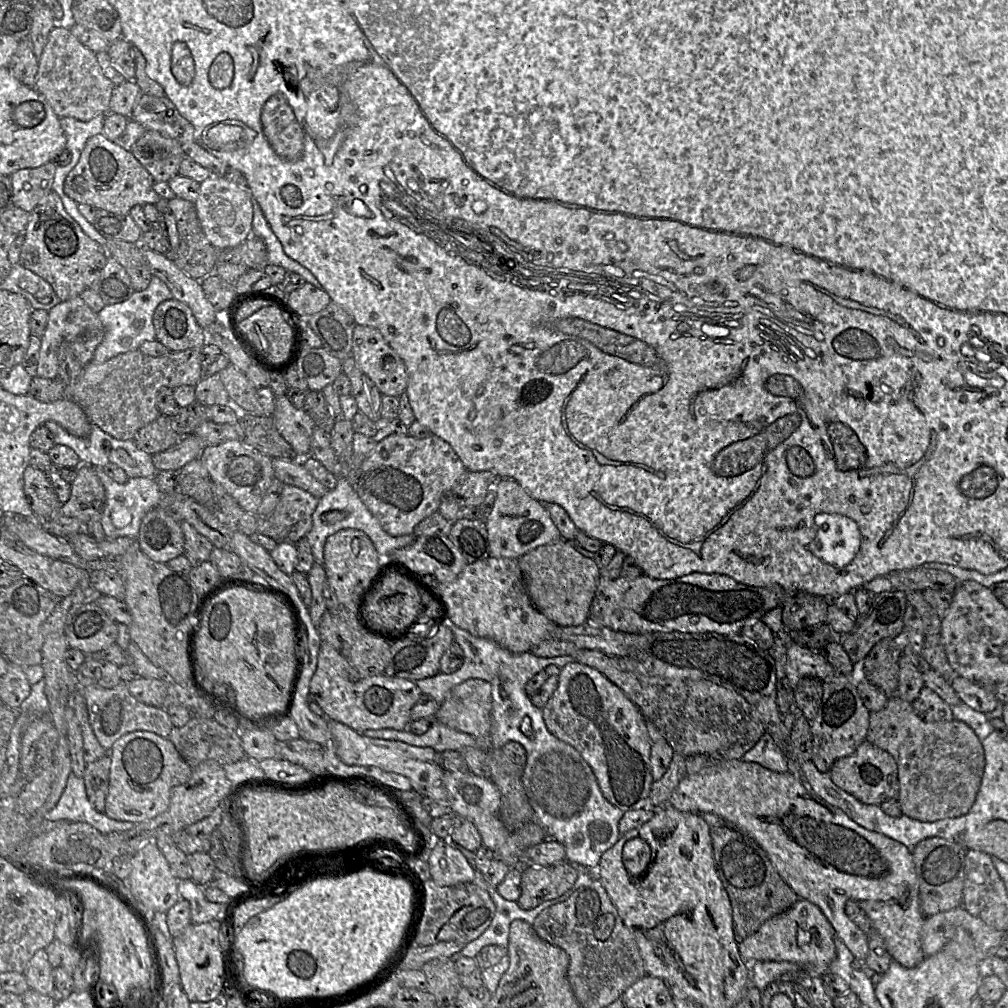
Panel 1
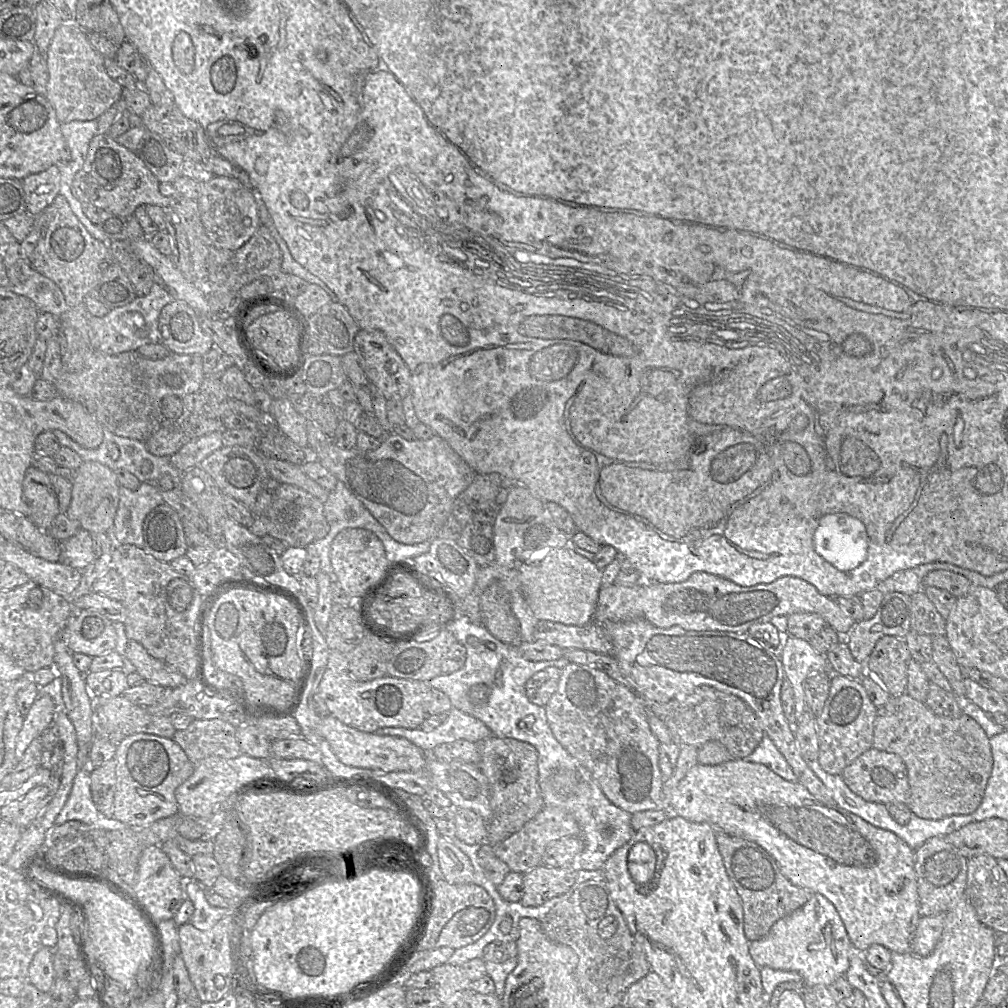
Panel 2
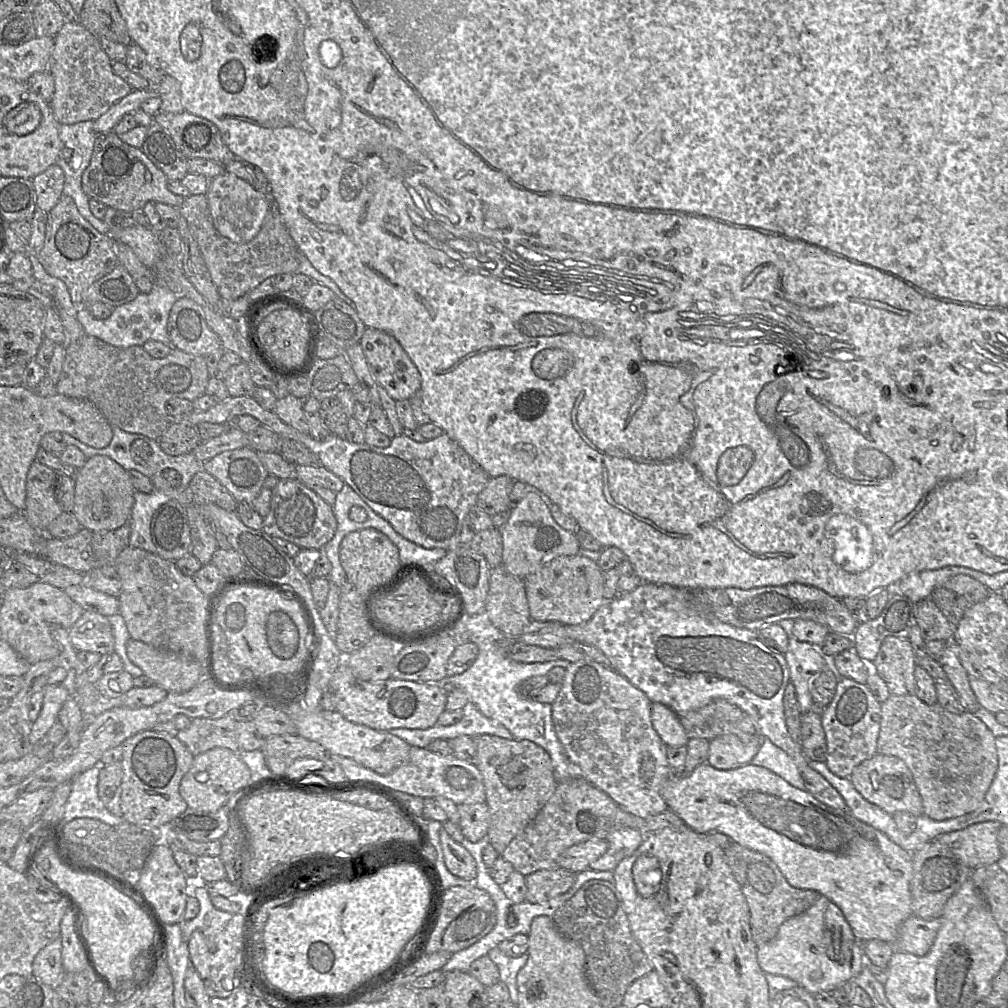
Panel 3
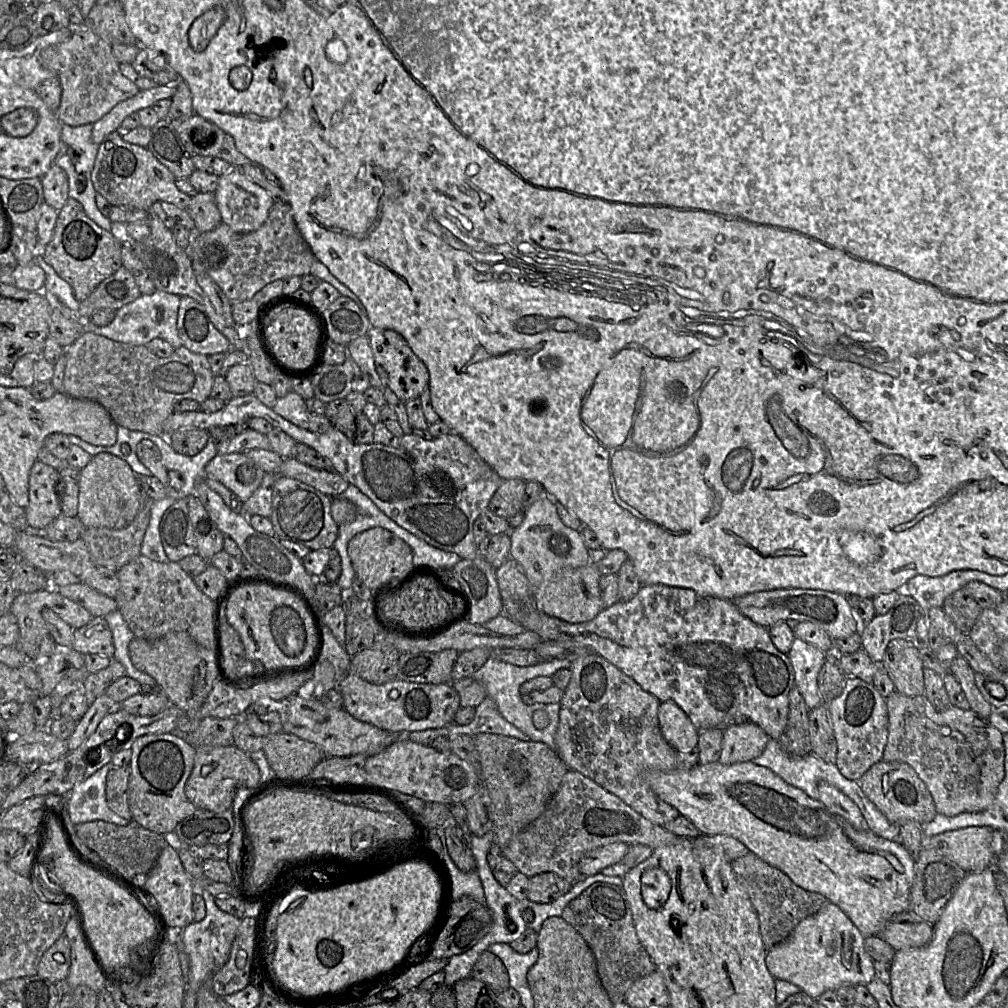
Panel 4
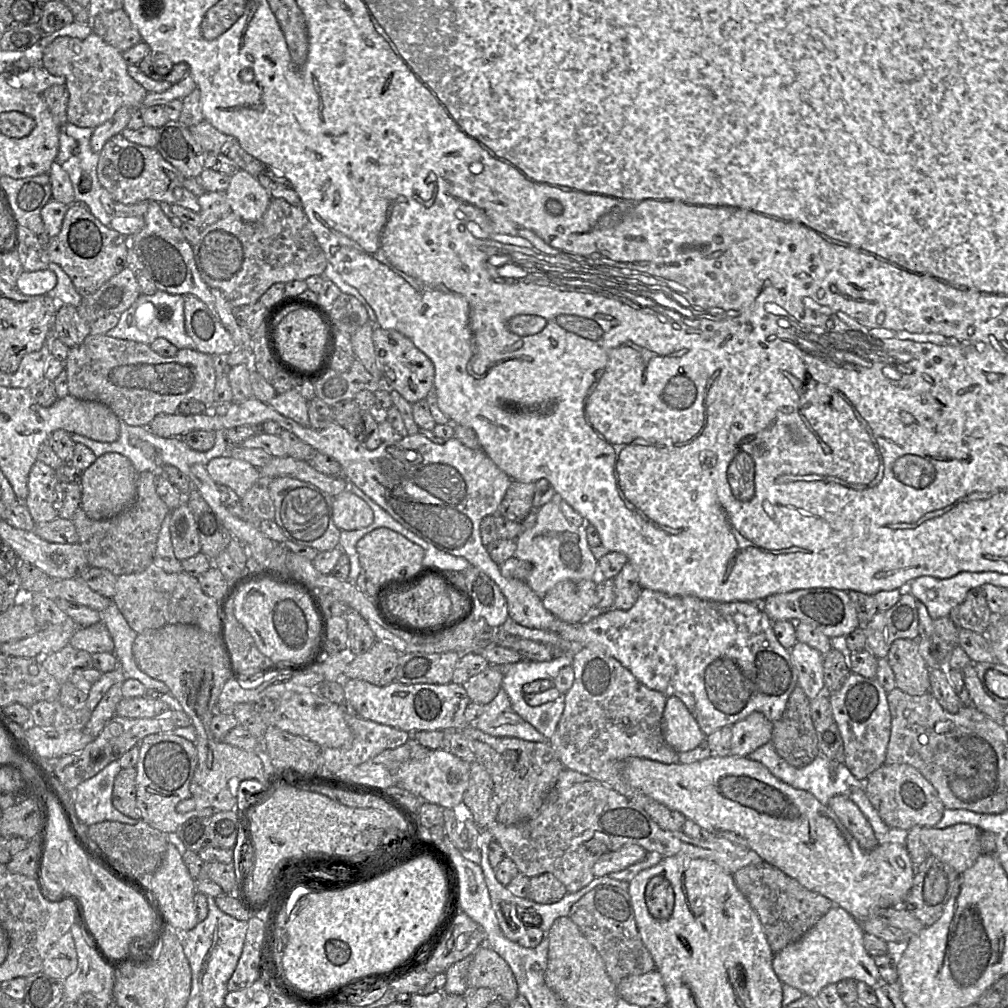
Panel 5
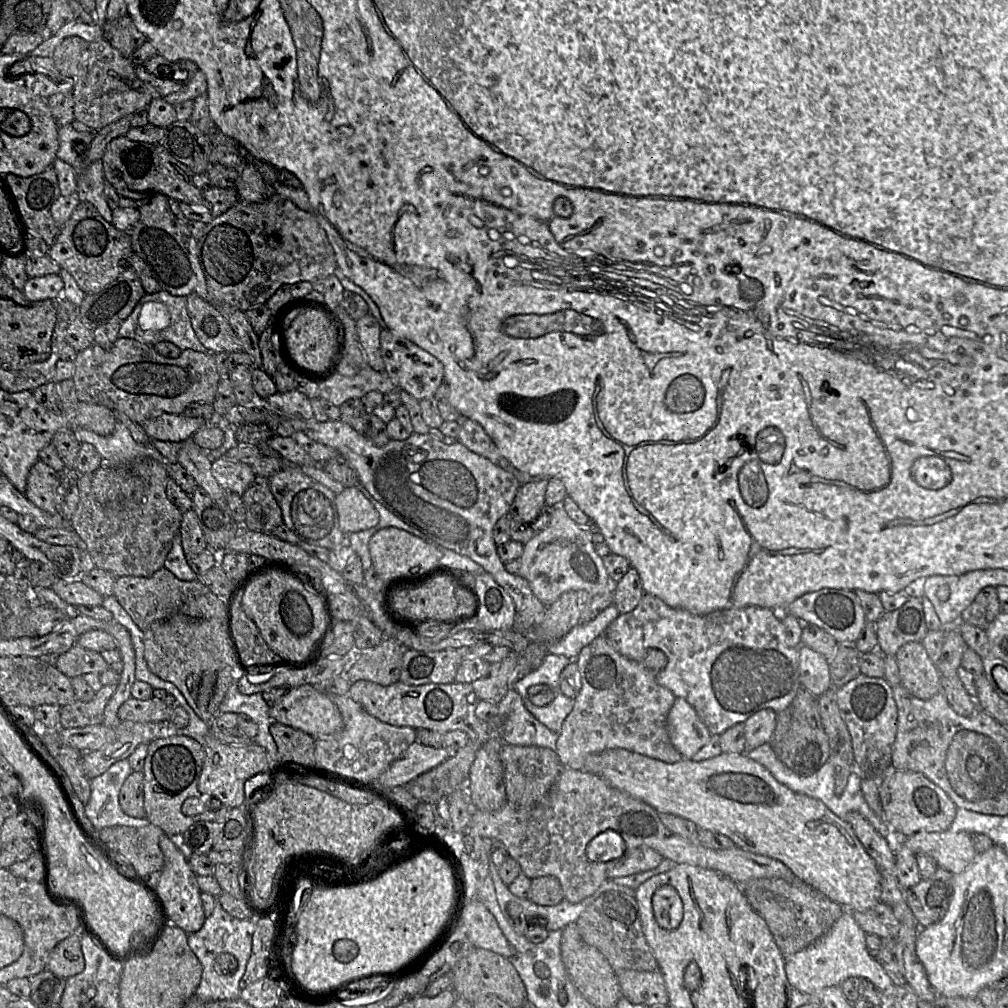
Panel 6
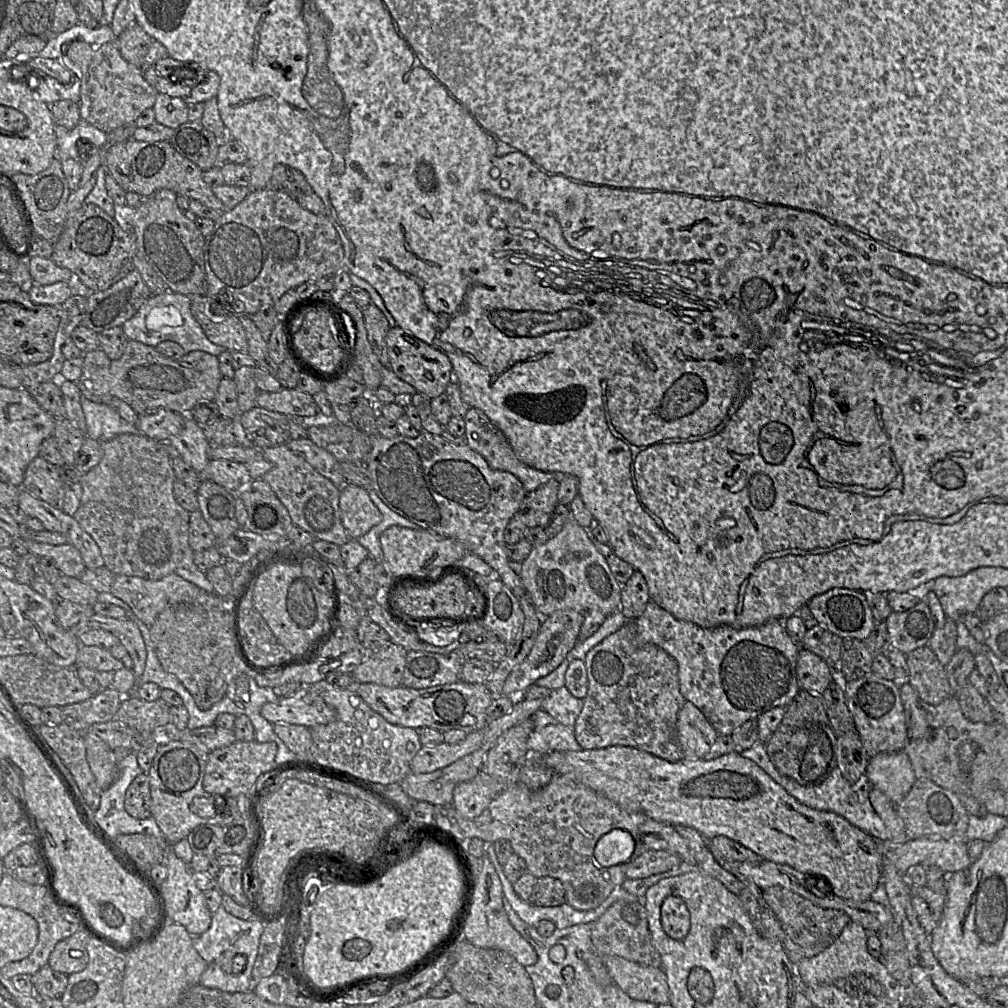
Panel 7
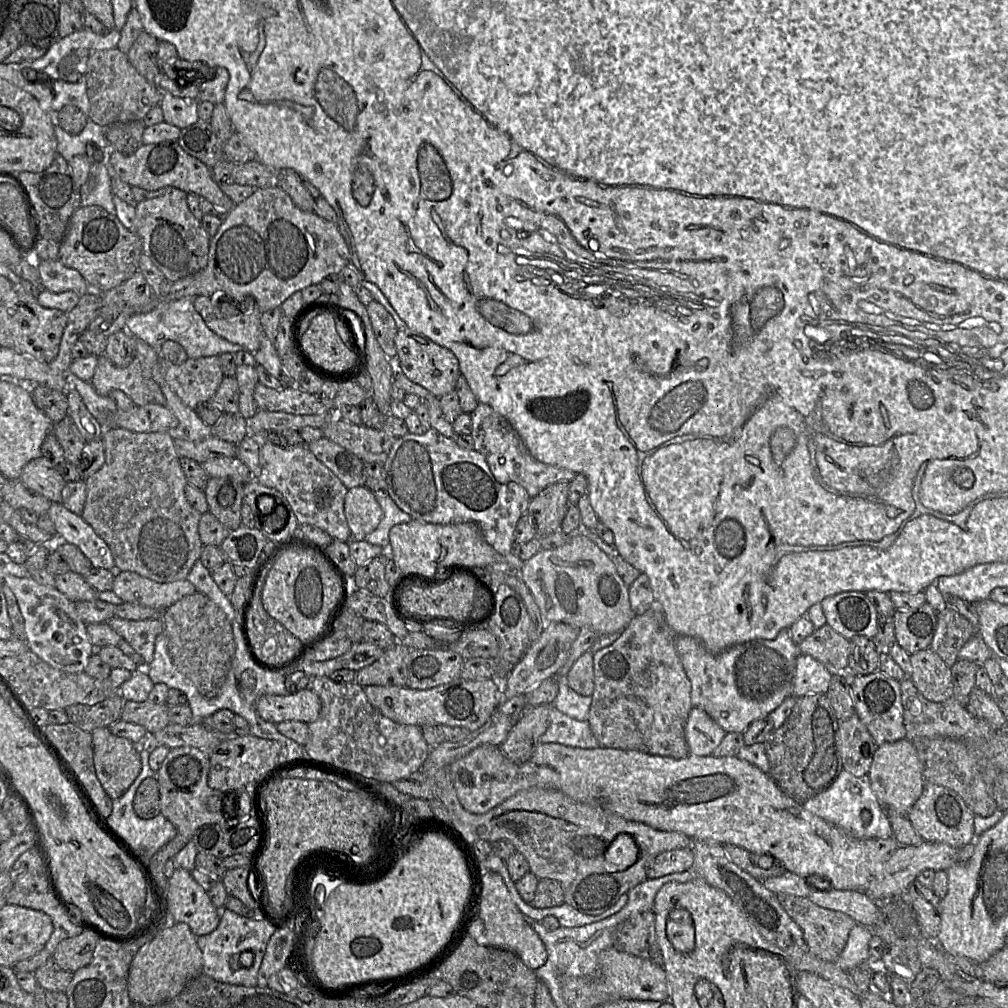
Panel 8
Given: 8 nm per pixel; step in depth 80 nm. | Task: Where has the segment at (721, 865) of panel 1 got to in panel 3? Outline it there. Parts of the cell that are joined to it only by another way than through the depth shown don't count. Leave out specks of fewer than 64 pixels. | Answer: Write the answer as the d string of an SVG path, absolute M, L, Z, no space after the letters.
M732 842L724 849L725 860L739 883L750 911L750 929L755 943L763 945L772 940L787 919L810 908L819 898L815 890L791 886L777 865L767 856Z

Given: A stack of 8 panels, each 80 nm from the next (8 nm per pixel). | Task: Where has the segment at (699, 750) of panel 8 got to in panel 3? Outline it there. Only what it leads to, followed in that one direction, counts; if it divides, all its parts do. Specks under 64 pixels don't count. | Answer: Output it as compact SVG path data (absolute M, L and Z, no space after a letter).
M653 703L651 707L652 726L667 747L686 747L689 738L680 723L679 716L671 708Z

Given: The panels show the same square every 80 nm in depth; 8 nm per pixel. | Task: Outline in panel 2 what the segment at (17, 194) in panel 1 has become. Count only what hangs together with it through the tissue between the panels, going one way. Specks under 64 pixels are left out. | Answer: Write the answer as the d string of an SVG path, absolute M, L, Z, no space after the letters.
M56 165L21 180L27 213L37 216L59 195L60 172Z

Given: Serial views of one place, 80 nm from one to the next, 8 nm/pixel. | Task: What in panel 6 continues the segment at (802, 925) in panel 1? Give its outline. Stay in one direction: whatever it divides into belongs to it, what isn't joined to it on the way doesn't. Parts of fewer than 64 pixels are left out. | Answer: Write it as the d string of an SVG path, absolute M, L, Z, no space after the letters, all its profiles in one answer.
M844 911L830 930L807 948L785 960L785 972L791 986L811 997L827 987L839 986L849 977L864 978L880 991L892 985L882 966L872 958L865 943L866 933L859 927L852 914Z

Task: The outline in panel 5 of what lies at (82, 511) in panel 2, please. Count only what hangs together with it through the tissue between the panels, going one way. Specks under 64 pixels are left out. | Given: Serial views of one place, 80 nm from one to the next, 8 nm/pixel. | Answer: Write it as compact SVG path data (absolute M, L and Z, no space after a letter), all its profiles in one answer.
M118 453L103 454L82 472L81 508L94 520L112 518L128 509L136 499L138 473L131 461Z

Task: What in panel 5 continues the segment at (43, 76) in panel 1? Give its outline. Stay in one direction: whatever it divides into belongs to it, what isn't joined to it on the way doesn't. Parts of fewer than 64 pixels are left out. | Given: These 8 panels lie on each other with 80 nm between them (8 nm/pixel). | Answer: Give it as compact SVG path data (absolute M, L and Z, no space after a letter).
M95 33L84 39L59 37L44 50L43 67L55 77L64 77L69 92L67 121L82 128L96 128L122 107L140 105L147 91L128 73L122 53Z

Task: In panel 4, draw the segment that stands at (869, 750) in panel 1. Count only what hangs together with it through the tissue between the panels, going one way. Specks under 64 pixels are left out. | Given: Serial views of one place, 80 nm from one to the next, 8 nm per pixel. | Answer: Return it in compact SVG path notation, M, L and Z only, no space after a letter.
M880 761L870 767L858 783L865 796L892 824L914 821L924 825L937 815L932 796L925 784L904 762Z

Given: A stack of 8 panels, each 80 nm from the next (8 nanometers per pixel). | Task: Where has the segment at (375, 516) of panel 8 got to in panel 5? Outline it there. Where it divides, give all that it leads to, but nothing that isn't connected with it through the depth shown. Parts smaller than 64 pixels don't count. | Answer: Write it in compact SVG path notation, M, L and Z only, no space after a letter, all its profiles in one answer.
M345 490L332 499L334 525L340 531L352 531L369 526L373 511L361 498Z

